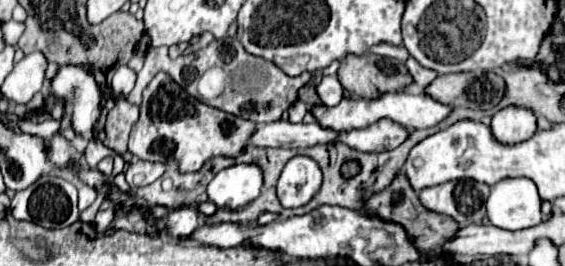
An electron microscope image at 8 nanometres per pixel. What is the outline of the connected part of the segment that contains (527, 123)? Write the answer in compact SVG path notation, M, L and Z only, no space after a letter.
M509 105L493 115L491 131L497 141L507 143L507 145L527 141L537 131L535 111L517 107L517 105Z

